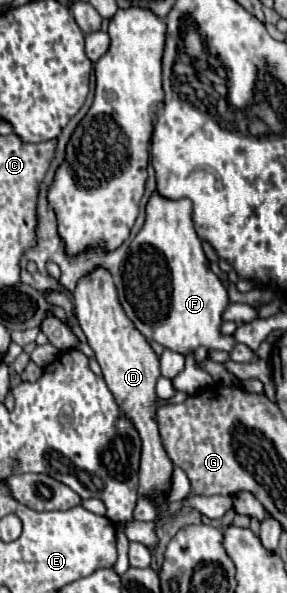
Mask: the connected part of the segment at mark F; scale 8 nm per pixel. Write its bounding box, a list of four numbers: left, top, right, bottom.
[119,191,235,361]

